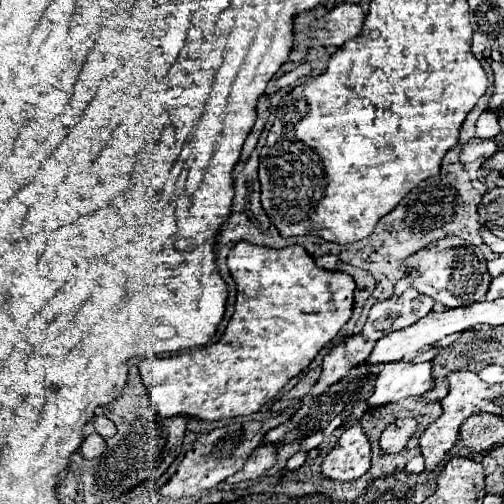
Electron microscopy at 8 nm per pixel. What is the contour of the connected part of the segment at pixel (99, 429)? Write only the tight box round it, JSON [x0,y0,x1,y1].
[93,416,117,438]

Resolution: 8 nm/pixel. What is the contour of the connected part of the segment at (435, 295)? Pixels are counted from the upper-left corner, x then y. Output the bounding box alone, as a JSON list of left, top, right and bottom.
[403,246,489,308]

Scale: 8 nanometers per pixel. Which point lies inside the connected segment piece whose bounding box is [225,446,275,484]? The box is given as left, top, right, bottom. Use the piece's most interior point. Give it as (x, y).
(260, 461)

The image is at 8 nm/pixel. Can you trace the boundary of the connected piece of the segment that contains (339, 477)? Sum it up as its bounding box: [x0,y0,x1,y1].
[321,400,371,482]

